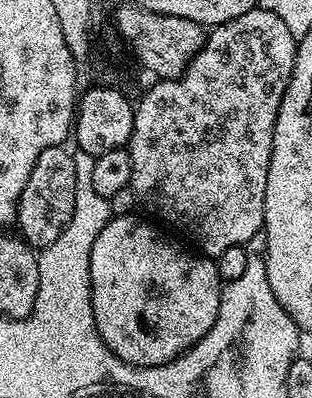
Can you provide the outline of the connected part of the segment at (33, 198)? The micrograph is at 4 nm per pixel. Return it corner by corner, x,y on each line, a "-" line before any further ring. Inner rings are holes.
65,146
44,149
33,166
18,202
16,225
21,238
35,249
50,247
63,233
75,212
76,167
73,154

